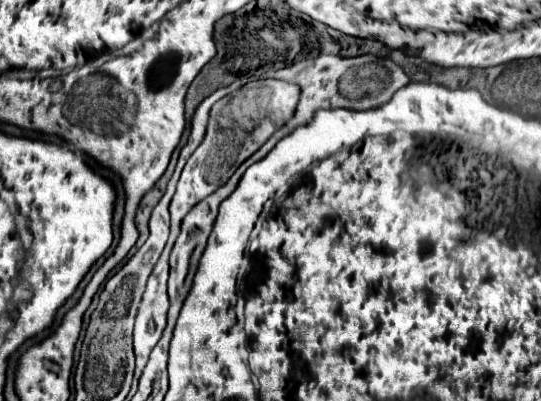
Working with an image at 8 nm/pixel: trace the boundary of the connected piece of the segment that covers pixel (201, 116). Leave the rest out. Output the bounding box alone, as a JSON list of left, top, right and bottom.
[180,86,230,160]

